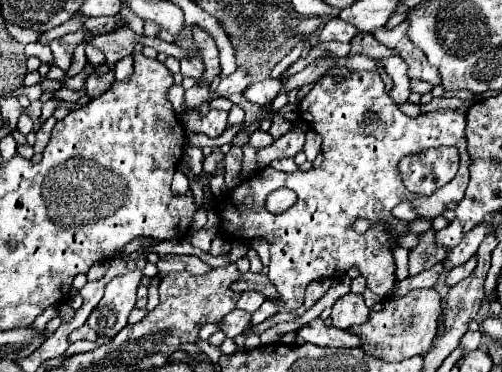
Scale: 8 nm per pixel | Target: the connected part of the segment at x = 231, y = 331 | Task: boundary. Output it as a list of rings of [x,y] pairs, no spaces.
[[[232,310],[230,314],[226,314],[226,318],[222,318],[222,322],[216,322],[216,324],[228,338],[236,338],[250,324],[250,318],[252,316],[244,310]]]

